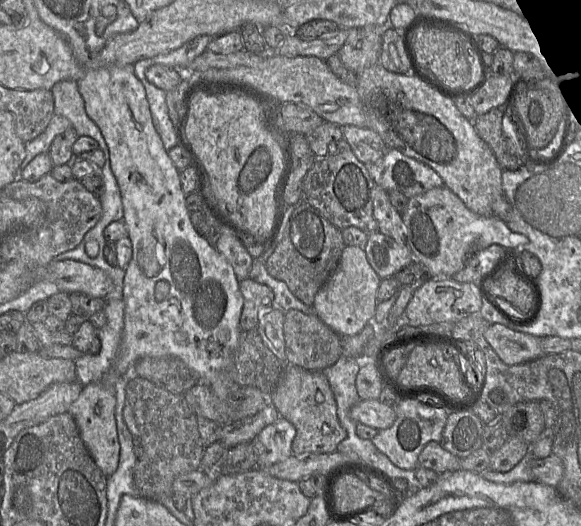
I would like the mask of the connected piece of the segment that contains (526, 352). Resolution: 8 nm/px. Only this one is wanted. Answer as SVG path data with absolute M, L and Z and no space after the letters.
M491 324L484 332L484 337L507 365L530 362L544 355L539 337L502 324Z

